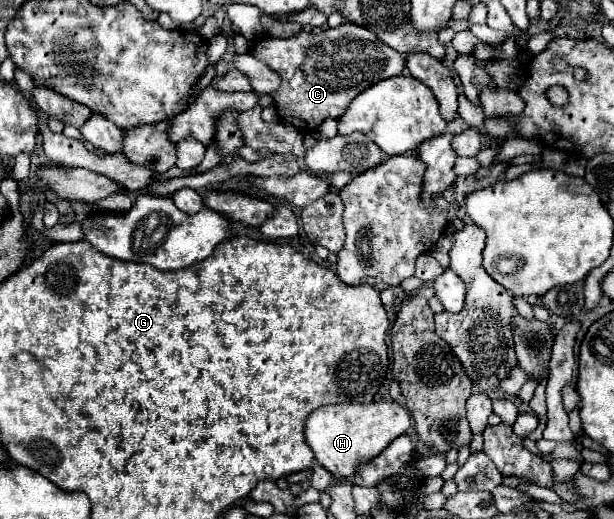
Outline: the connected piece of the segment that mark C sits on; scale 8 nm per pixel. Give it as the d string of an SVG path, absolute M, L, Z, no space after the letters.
M341 24L337 28L329 28L321 34L299 32L293 38L273 38L273 36L265 34L261 40L257 40L251 46L249 54L255 56L257 60L265 62L273 72L277 72L281 76L279 90L275 90L271 94L275 100L277 116L285 124L295 126L301 134L311 134L313 130L317 130L321 126L321 122L325 118L339 118L357 94L361 94L363 90L367 90L369 86L377 84L385 78L399 76L405 68L405 56L403 54L385 46L373 32L369 32L357 24Z

